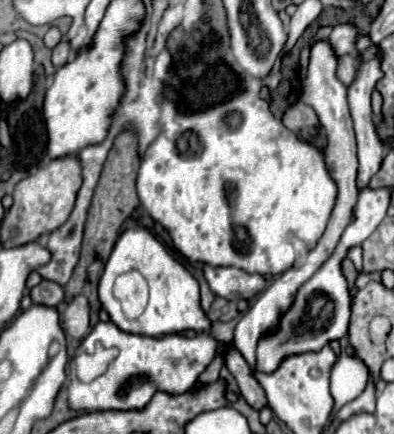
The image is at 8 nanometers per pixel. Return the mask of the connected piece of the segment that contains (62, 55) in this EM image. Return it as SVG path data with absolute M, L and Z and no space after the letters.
M62 40L54 50L52 50L52 64L54 64L54 68L60 68L60 66L64 66L70 58L72 54L72 48L70 48L70 44L68 44L68 40Z

